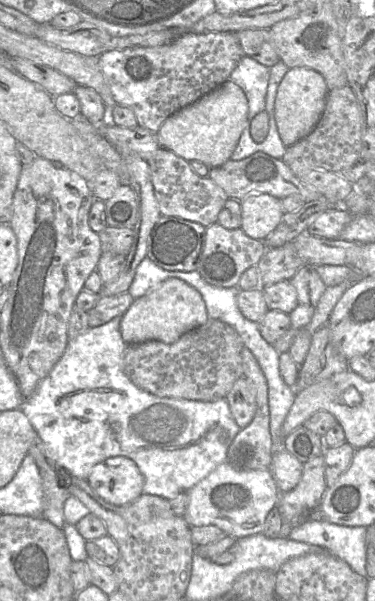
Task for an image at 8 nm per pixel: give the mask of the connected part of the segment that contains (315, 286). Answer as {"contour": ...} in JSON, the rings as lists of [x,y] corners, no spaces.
{"contour":[[[311,265],[302,266],[289,281],[297,292],[299,305],[315,307],[327,288]]]}

